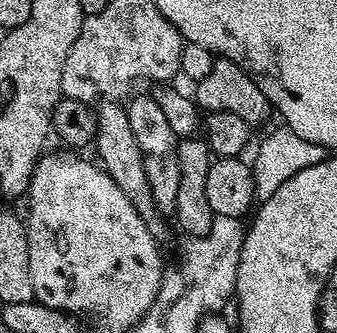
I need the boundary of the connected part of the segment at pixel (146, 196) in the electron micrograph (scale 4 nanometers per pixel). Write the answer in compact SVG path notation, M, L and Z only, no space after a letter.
M104 99L95 106L96 111L96 140L94 142L95 156L99 164L114 179L114 183L134 203L134 211L142 215L142 223L146 223L146 231L158 243L165 243L172 237L173 226L169 218L160 212L154 199L154 191L146 175L146 163L142 159L142 147L138 147L138 139L134 139L134 131L130 128L130 115L127 108L119 100Z

